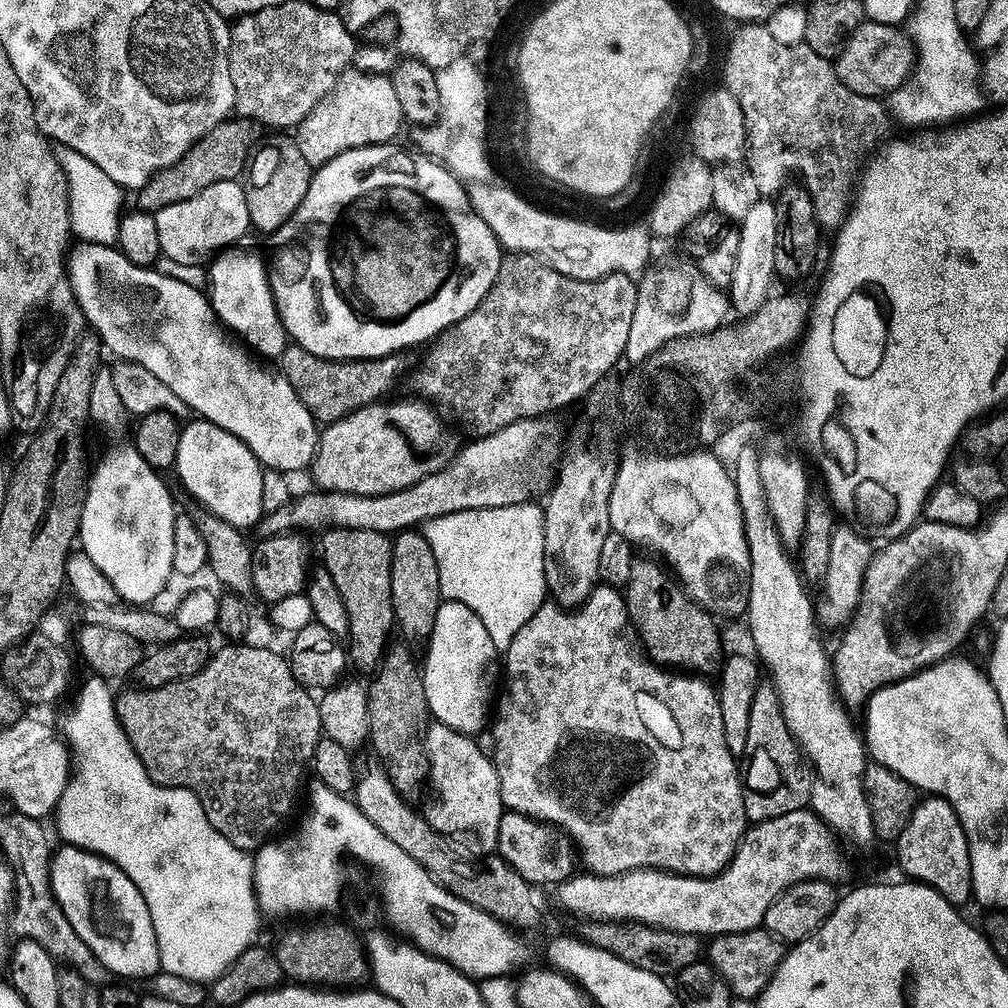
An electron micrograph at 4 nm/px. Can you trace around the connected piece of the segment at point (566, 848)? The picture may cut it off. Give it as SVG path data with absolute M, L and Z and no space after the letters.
M505 811L498 826L496 848L499 859L505 860L515 872L522 874L522 878L526 878L526 882L533 886L541 886L540 884L559 886L565 880L571 880L578 868L577 849L560 829L517 812Z

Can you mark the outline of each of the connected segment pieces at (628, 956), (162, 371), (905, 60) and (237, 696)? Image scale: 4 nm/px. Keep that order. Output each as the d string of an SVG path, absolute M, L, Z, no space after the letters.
M596 922L589 928L592 929L586 933L586 936L595 948L606 950L620 960L625 960L642 970L655 972L656 975L665 978L675 977L688 966L699 964L702 960L702 940L698 936L667 932L661 928L648 928L645 924Z
M85 242L77 243L75 247L71 249L70 255L68 256L68 277L72 283L74 294L78 298L78 306L82 310L87 327L91 329L95 335L99 336L101 345L103 345L107 351L109 348L114 355L120 356L116 358L119 358L121 361L144 366L146 370L150 370L150 374L154 374L154 378L158 378L158 382L170 386L170 390L174 390L174 394L178 398L182 398L182 402L187 408L193 413L197 412L195 415L199 417L199 419L208 421L214 426L221 427L222 430L228 431L244 442L257 456L265 469L272 469L285 474L300 472L303 468L304 471L311 469L312 462L316 458L316 450L320 447L321 438L321 433L318 431L318 423L315 417L312 416L311 410L303 405L302 399L298 398L298 394L294 392L294 387L290 386L290 382L287 381L284 375L275 372L275 376L274 373L267 372L267 370L263 368L265 365L261 363L259 359L253 358L250 355L249 349L245 347L243 343L237 342L229 335L224 325L217 320L216 312L212 309L211 299L209 299L205 293L203 296L203 294L200 293L201 289L197 287L197 285L178 282L174 278L165 276L163 272L157 270L155 267L143 268L142 266L134 266L130 262L130 258L126 258L120 253L119 247L108 247L106 245Z
M869 20L863 23L853 27L843 45L837 76L852 93L881 99L882 94L890 96L912 78L918 64L918 54L911 37L903 29Z
M226 647L228 648L222 649L217 656L215 653L209 659L207 666L190 678L179 680L170 686L162 686L161 688L119 693L116 713L120 719L120 725L124 727L124 732L130 738L130 742L138 754L138 758L144 763L148 777L163 788L181 788L193 792L202 802L202 810L206 814L210 826L214 826L214 830L218 830L218 834L222 834L222 838L226 838L226 842L238 846L238 850L255 854L269 843L277 835L275 832L295 814L298 798L304 786L304 779L310 776L314 750L318 750L318 742L324 736L324 727L322 726L322 714L317 697L303 684L296 681L296 676L292 672L292 665L285 657L283 660L278 653L271 652L268 648Z

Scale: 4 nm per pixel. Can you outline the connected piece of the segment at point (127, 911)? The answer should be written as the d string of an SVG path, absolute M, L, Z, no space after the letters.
M71 846L61 849L61 852L59 849L52 857L52 893L60 903L60 909L77 931L78 937L89 946L98 962L108 968L113 977L124 982L151 981L162 971L160 951L154 930L154 918L150 918L150 906L146 906L146 898L142 898L138 886L134 886L134 882L126 878L121 868L98 854Z

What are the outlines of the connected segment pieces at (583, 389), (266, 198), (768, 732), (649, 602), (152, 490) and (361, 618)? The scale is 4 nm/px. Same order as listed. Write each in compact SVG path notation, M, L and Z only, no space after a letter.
M509 255L500 261L500 273L490 290L490 294L486 294L482 303L461 324L456 324L453 328L443 332L441 336L437 336L431 347L427 349L429 352L428 357L424 360L424 369L416 376L416 392L420 395L417 397L431 402L437 409L443 410L445 408L450 415L457 416L466 427L473 428L477 437L494 435L496 431L504 430L506 427L523 420L551 417L553 414L558 414L554 412L560 412L563 408L570 407L571 404L577 403L579 405L584 402L594 390L594 386L597 386L602 378L617 369L616 363L619 360L621 362L625 359L627 342L630 339L630 328L634 323L635 310L639 304L640 290L637 281L621 272L591 282L575 280L558 274L551 266L534 256Z
M276 134L272 141L261 143L250 160L252 181L246 184L246 202L250 208L252 228L275 234L281 226L303 209L304 200L312 185L314 169L302 154L299 139L288 134Z
M761 683L750 713L749 738L742 757L742 783L747 793L744 805L749 821L772 820L783 813L799 809L803 805L800 803L809 799L813 777L804 776L800 760L802 764L800 746L786 726L779 694L771 683Z
M642 558L634 560L629 584L623 589L628 617L632 620L632 625L636 627L636 633L640 635L640 642L644 645L648 658L656 664L667 666L672 670L687 670L692 674L719 673L726 653L724 654L724 644L720 641L720 628L716 625L717 617L713 613L699 608L688 593L680 587L680 581L659 559L648 559L652 560L642 560Z
M131 443L124 444L121 448L116 448L113 452L108 452L104 456L104 461L96 468L96 473L92 476L92 481L88 484L88 497L84 500L84 509L78 512L80 518L80 535L78 537L78 544L83 555L90 558L90 562L94 562L94 566L98 566L98 570L102 570L102 574L112 584L113 590L116 591L117 597L125 605L128 606L152 606L156 599L164 592L164 587L167 586L171 580L174 580L174 573L176 567L174 566L174 530L176 529L176 517L178 509L176 504L172 501L172 492L164 485L165 477L157 472L155 468L151 468L146 462L146 458L142 458L142 454L138 454L138 450Z
M330 528L323 533L323 567L328 569L338 594L346 604L350 630L346 641L353 665L375 669L384 659L396 628L396 615L392 601L392 542L391 535L374 530Z

